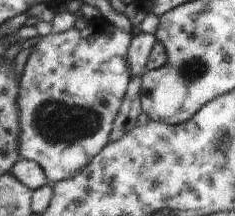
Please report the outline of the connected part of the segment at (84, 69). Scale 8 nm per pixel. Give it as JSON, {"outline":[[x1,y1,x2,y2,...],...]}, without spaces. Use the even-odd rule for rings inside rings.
{"outline":[[100,16,87,22,83,29,70,30,39,37,31,42,29,55,19,87,19,155,35,161,53,185,57,181,82,173,87,163,107,145,128,84,133,77,127,61,132,31,122,31,107,18]]}

